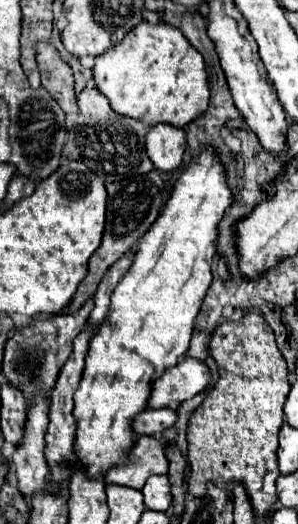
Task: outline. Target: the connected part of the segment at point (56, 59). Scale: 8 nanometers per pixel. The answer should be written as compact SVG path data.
M36 43L36 63L42 77L42 87L52 93L64 113L78 111L72 69L60 59L58 51L50 43Z

